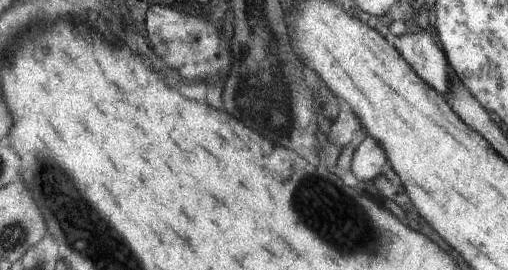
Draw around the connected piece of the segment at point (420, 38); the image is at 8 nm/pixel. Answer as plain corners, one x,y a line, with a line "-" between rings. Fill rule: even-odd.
428,29
418,33
404,34
394,37
394,45
417,74
429,86
440,91
443,95
451,84
450,63
447,56
430,35

